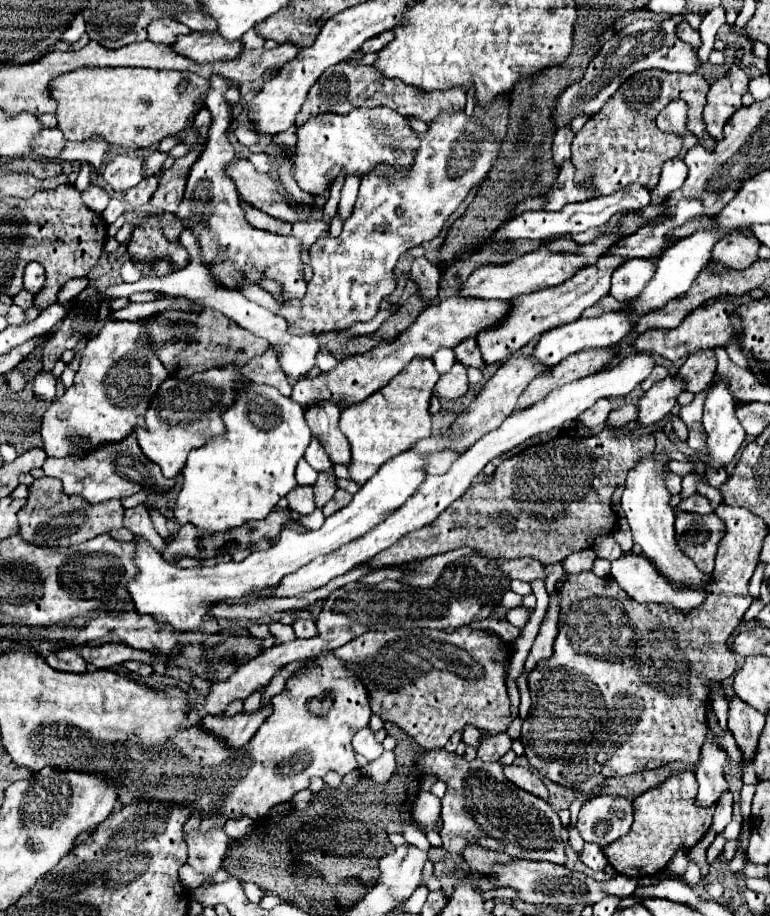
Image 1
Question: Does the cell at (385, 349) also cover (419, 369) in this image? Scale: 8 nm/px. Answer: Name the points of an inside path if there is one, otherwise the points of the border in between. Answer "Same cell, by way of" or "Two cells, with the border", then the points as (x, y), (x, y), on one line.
Two cells, with the border (344, 407), (362, 403), (368, 396), (387, 386), (390, 380), (394, 379), (394, 376), (406, 371), (406, 368), (409, 368), (415, 359), (432, 359)

